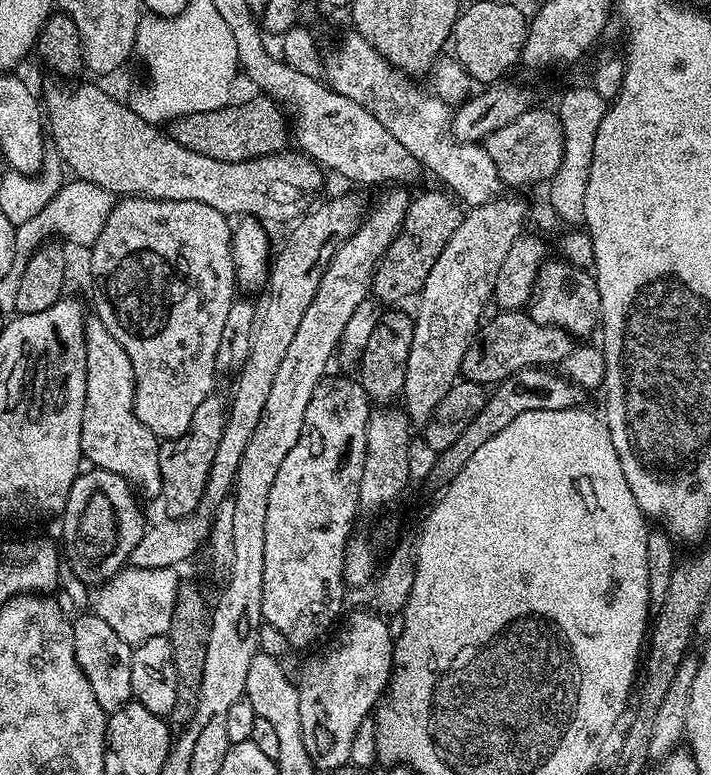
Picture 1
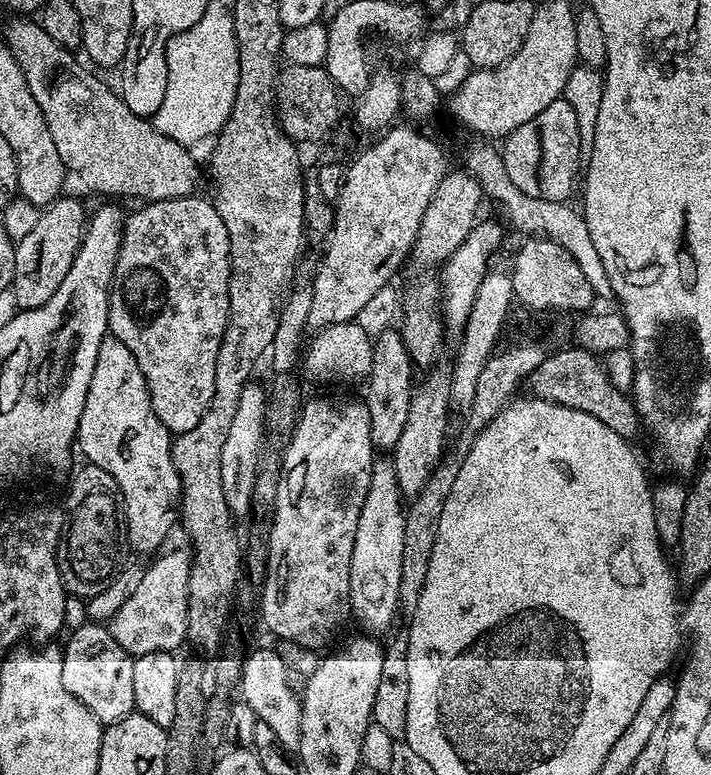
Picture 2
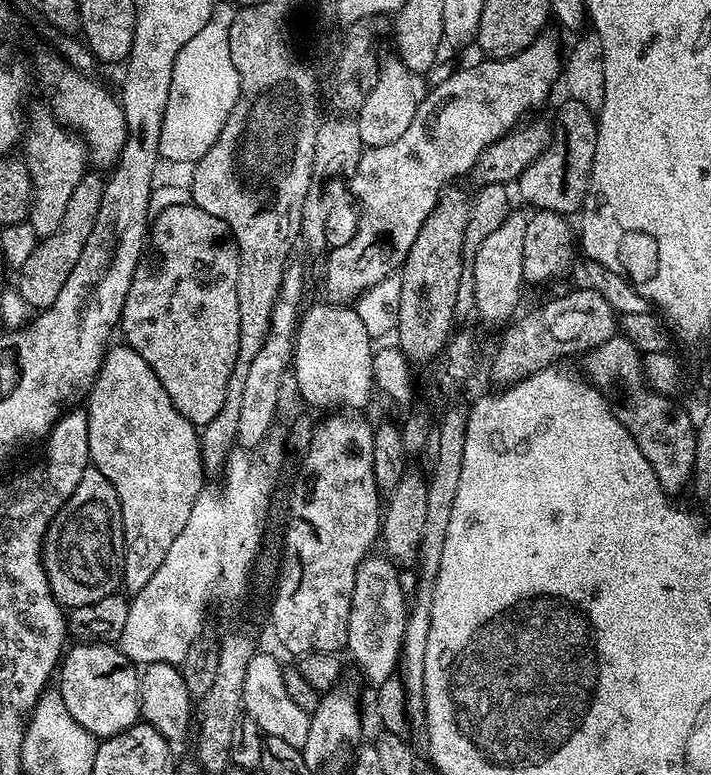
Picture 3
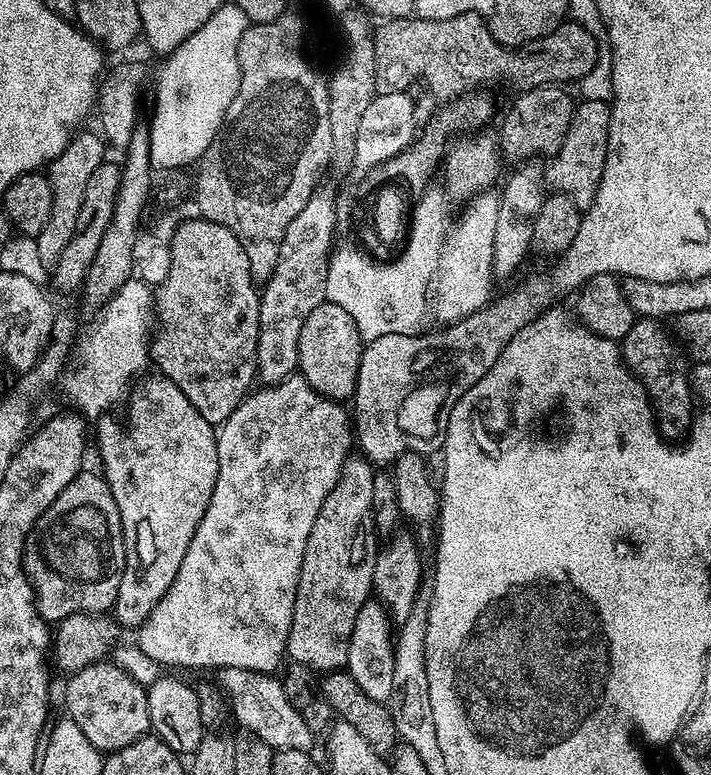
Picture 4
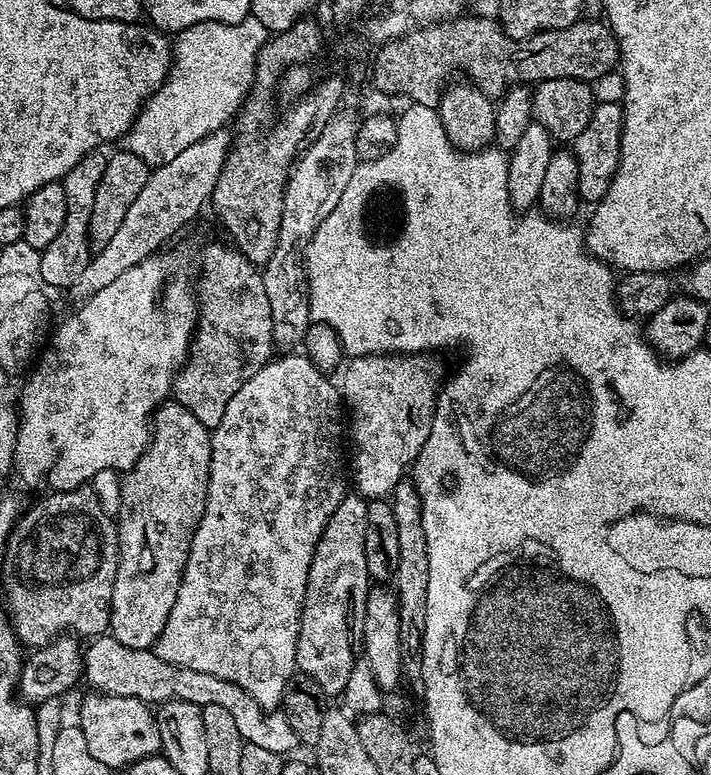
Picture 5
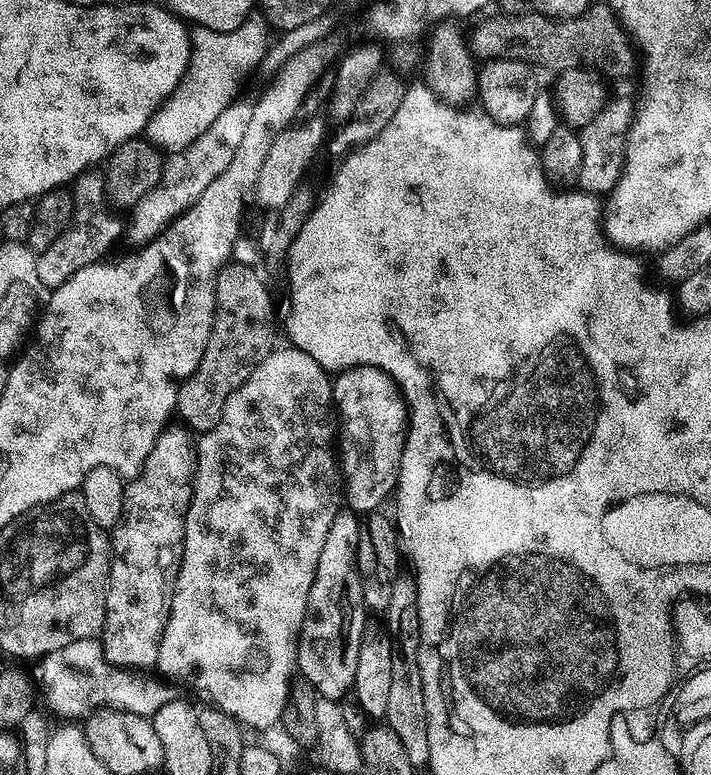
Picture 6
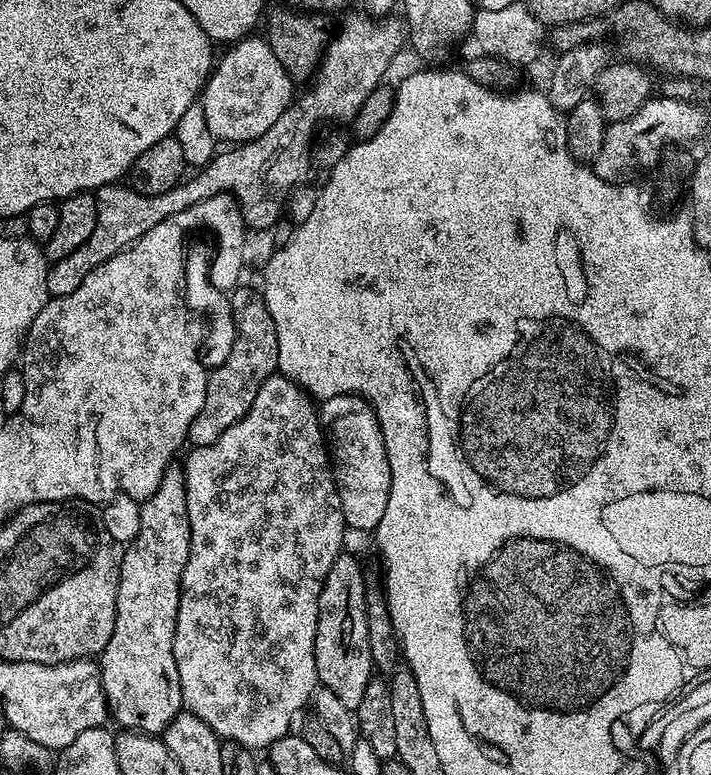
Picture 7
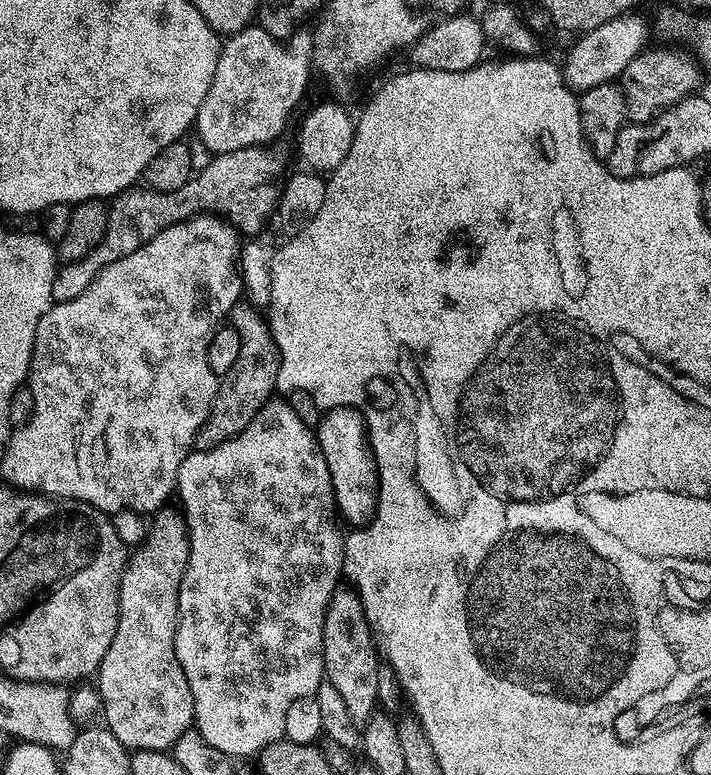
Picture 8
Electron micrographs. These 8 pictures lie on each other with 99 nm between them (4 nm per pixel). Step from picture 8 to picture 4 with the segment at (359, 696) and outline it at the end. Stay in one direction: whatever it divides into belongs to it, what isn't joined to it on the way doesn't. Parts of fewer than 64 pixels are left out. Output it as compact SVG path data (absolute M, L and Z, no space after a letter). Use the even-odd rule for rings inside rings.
M356 454L341 466L337 486L322 502L322 508L310 530L298 578L297 596L294 598L293 621L290 622L286 656L293 664L301 664L316 674L341 671L347 662L347 644L355 619L363 604L373 595L372 579L378 551L378 533L372 522L372 495L374 494L374 468Z

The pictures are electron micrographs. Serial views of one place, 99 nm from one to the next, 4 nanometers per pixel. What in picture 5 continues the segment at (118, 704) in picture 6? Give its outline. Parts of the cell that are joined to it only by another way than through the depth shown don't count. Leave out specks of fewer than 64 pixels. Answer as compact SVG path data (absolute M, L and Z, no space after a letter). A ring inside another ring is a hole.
M101 634L89 644L92 645L87 645L84 648L83 674L83 679L86 682L88 680L89 689L115 696L138 698L143 704L149 706L159 706L168 700L190 702L197 704L200 709L206 706L223 706L226 710L230 710L234 722L238 725L238 730L242 733L245 744L263 746L265 750L274 750L281 754L288 754L292 747L297 747L296 732L290 726L288 719L285 718L283 711L265 710L246 690L242 690L242 686L226 682L226 678L214 678L214 674L202 674L202 670L190 670L186 666L174 666L174 662L162 662L162 658L158 658L155 650L122 646L122 642L118 642L111 634Z

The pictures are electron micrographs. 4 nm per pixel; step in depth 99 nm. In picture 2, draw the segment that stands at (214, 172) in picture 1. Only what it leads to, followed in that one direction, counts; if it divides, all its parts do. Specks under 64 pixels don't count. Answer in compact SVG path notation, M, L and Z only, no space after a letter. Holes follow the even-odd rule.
M16 14L4 24L3 43L8 45L10 54L14 54L14 62L22 66L22 74L26 74L26 86L30 86L30 94L34 94L34 102L38 102L38 110L42 110L42 118L46 118L46 126L50 126L50 138L54 138L54 146L58 149L58 158L62 158L65 169L72 172L92 192L101 192L104 198L120 198L116 196L141 196L141 201L169 200L179 196L190 196L197 191L200 184L200 168L185 145L174 142L174 138L166 138L166 134L158 134L151 119L134 114L130 106L120 97L119 91L107 88L95 71L87 72L73 53L54 42L50 34L35 19L24 14Z

